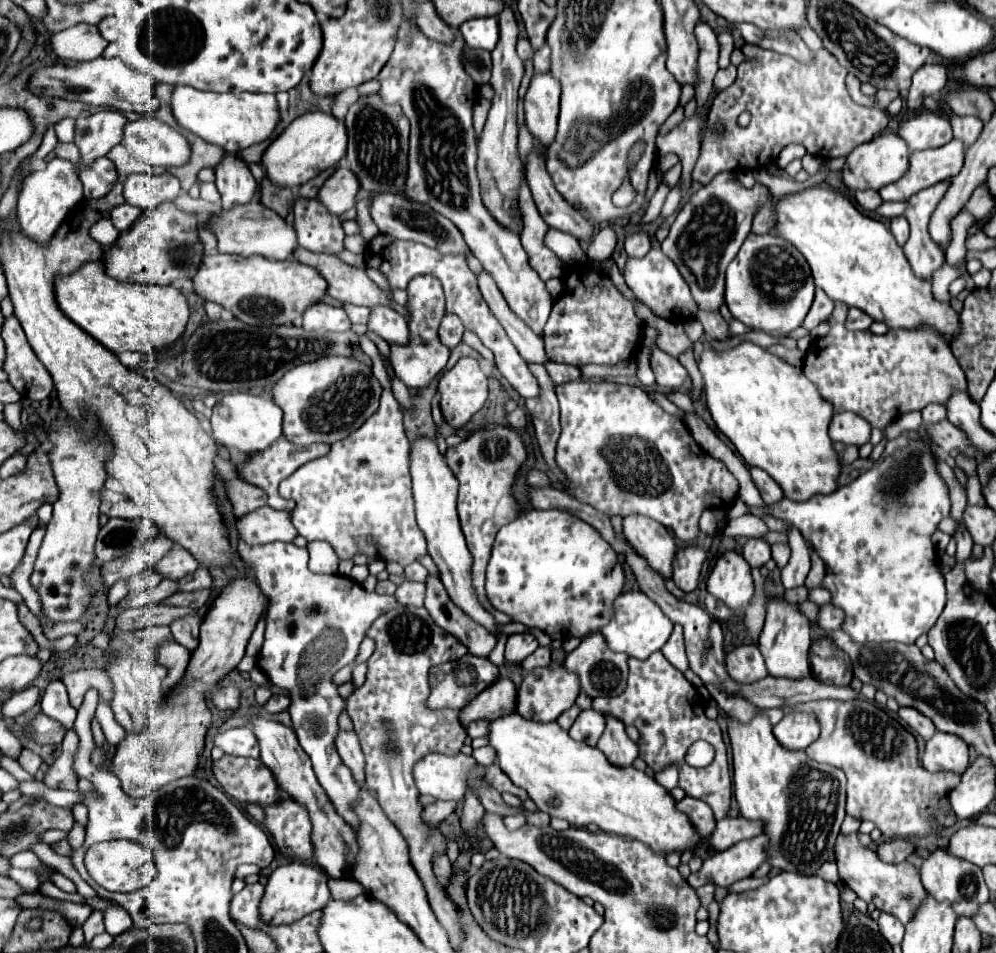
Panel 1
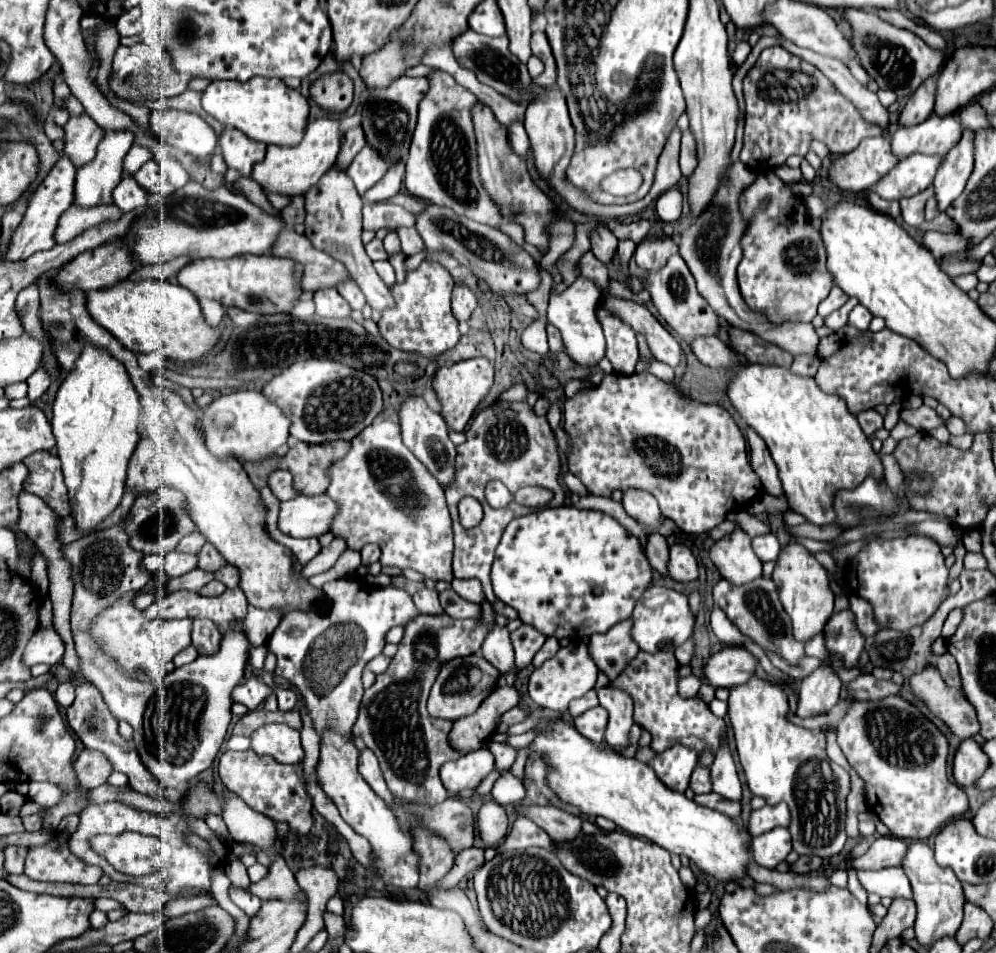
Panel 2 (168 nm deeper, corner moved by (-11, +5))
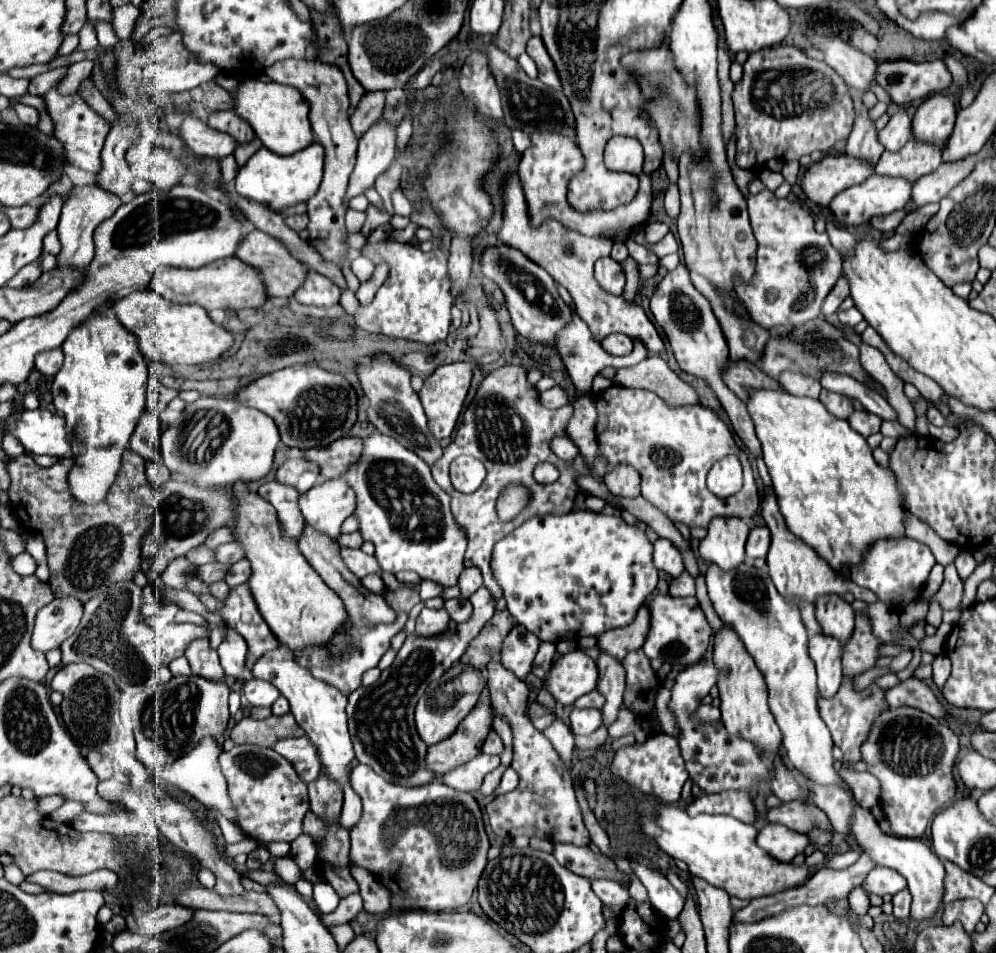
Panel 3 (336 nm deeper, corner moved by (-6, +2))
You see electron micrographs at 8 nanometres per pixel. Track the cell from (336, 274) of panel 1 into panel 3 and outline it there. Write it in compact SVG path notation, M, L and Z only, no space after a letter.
M253 230L249 232L247 236L241 238L241 246L237 246L237 254L235 254L239 260L243 260L245 264L253 266L255 270L259 270L263 282L265 282L265 292L269 296L281 296L281 298L289 298L293 296L293 292L305 282L305 268L299 264L299 260L295 260L289 250L279 242L275 240L273 236L261 232L261 230Z

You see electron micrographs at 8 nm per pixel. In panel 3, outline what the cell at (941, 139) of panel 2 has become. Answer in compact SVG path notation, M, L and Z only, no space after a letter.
M909 140L899 152L883 152L875 172L881 176L903 176L913 184L921 174L931 174L937 166L941 166L941 150L937 146Z

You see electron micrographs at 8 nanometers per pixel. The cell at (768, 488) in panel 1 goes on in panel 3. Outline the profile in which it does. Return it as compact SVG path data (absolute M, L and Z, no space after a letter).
M679 264L673 272L667 272L667 276L661 280L661 284L657 286L653 298L651 298L651 312L657 320L657 324L663 328L673 354L677 358L677 364L683 372L695 376L695 378L703 378L709 388L715 392L715 396L719 398L721 406L725 408L725 412L729 414L729 420L733 424L733 430L737 432L737 436L745 442L745 446L759 456L761 454L761 444L755 436L755 428L753 428L753 420L747 412L745 402L741 402L723 382L721 378L721 370L725 370L727 366L727 342L723 338L721 326L707 302L705 296L701 296L701 292L695 290L695 286L691 284L689 272L683 264Z

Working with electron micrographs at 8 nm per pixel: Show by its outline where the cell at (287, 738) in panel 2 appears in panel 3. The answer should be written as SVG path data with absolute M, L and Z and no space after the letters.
M301 736L301 738L285 738L279 740L273 746L275 752L283 754L297 770L297 774L305 780L311 782L317 778L319 768L321 768L321 758L317 758L317 752L313 750L313 744L309 742L309 738Z

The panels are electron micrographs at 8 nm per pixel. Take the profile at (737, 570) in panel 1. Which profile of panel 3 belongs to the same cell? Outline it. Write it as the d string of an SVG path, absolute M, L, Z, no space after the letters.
M715 518L709 522L707 536L699 544L699 554L717 564L721 570L731 570L745 560L745 540L749 524L741 518Z

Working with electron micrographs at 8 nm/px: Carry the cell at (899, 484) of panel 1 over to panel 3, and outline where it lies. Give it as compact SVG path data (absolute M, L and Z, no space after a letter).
M911 538L879 540L869 550L869 554L865 554L861 566L853 568L851 580L863 588L873 590L881 598L881 602L903 610L907 604L911 604L919 596L919 590L925 584L933 564L935 564L935 556L931 554L929 546L917 540L911 540Z

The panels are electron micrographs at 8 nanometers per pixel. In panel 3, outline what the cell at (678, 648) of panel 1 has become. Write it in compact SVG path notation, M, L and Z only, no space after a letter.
M687 570L677 580L671 580L669 596L695 596L695 580Z

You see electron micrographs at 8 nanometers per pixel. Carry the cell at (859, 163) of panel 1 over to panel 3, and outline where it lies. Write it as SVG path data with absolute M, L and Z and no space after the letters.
M825 156L801 174L801 190L815 206L827 206L835 194L861 184L873 168L851 156Z

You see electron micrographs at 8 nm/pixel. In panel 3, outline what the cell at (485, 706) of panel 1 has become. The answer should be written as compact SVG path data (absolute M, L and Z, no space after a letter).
M485 688L477 700L477 706L467 714L457 732L447 740L429 746L425 762L429 770L433 770L433 776L443 776L447 770L455 770L457 766L473 760L473 756L481 754L483 740L491 728L491 718L493 708L489 690Z

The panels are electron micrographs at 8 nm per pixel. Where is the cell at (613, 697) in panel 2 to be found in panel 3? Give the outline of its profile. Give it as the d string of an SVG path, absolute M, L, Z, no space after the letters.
M605 652L599 654L597 658L597 668L599 668L599 686L597 690L607 698L605 706L601 708L603 712L603 724L609 726L623 704L623 690L625 690L625 668L621 662Z

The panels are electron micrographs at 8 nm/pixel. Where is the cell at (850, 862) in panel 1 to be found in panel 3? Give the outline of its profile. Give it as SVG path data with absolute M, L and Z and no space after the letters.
M875 866L865 880L865 886L869 892L885 896L885 894L897 894L899 890L903 890L907 886L905 878L891 870L891 868L883 868L883 866Z

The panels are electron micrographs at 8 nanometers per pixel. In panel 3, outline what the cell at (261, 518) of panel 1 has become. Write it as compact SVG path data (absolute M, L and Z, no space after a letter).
M345 478L319 482L309 492L301 494L299 508L313 528L337 538L343 520L355 512L355 494Z

